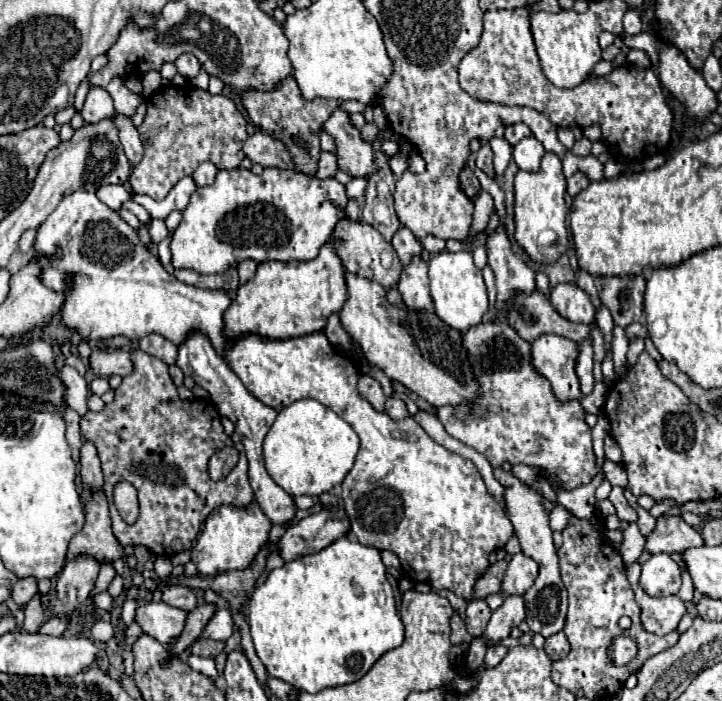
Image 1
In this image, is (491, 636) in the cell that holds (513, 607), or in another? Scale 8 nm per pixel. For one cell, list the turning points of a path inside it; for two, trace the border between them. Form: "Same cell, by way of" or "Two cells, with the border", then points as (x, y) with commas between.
Same cell, by way of (495, 634)

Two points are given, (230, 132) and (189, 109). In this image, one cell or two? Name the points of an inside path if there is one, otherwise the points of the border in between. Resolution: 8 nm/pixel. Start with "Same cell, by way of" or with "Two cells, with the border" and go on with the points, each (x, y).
Same cell, by way of (222, 128)

